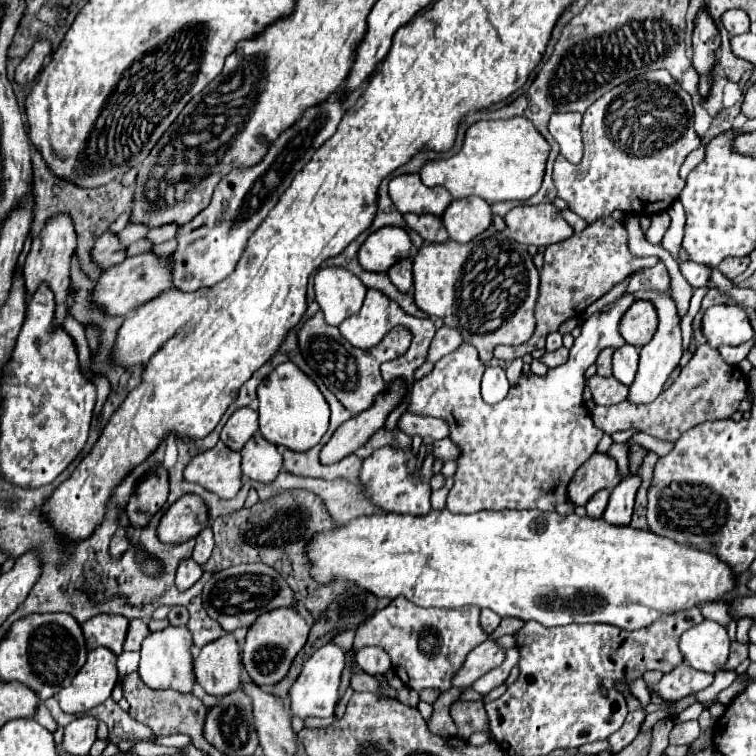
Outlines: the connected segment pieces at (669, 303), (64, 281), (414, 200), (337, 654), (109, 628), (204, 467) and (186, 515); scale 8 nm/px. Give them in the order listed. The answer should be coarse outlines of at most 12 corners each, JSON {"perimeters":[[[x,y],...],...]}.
{"perimeters":[[[638,291],[651,301],[659,329],[641,347],[629,401],[649,403],[679,365],[681,317],[670,294]],[[59,215],[33,239],[25,261],[27,295],[55,293],[55,323],[69,309],[75,229]],[[399,175],[389,195],[401,213],[441,217],[453,201],[443,187]],[[327,643],[289,691],[291,715],[331,717],[345,651]],[[91,617],[81,625],[89,651],[123,651],[127,617]],[[221,441],[185,469],[185,479],[221,499],[241,489],[241,455]],[[199,495],[177,499],[159,523],[163,543],[185,543],[209,527]]]}

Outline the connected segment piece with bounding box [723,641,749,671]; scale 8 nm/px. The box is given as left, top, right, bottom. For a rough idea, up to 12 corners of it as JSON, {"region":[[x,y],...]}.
{"region":[[733,641],[725,671],[735,671],[747,659],[747,647]]}

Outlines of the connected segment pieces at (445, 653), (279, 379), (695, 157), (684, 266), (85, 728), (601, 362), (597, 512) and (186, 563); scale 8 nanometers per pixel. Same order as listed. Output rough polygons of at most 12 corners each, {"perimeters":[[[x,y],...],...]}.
{"perimeters":[[[397,597],[355,635],[415,691],[447,691],[489,635],[481,609]],[[293,363],[257,387],[261,435],[307,451],[329,427],[327,401]],[[705,147],[687,155],[681,165],[681,177],[687,175],[703,161]],[[687,261],[679,263],[681,273],[693,289],[705,285],[709,269]],[[95,717],[65,727],[63,751],[87,755],[97,733]],[[613,347],[599,353],[595,361],[597,375],[611,375]],[[611,489],[595,493],[585,505],[589,517],[601,517]],[[191,557],[177,567],[175,585],[181,591],[195,585],[201,569]]]}

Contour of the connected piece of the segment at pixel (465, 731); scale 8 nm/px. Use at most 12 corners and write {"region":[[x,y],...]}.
{"region":[[481,701],[451,705],[458,737],[487,731],[487,713]]}

